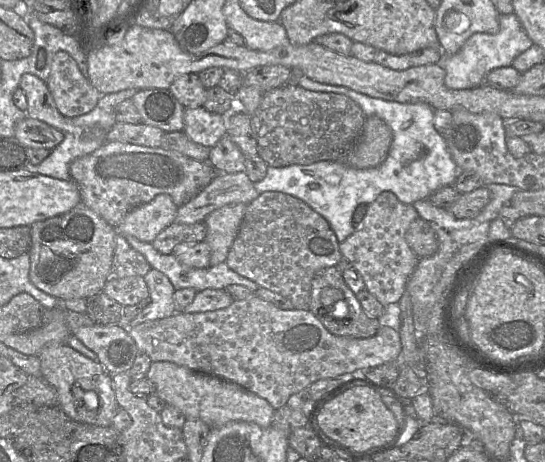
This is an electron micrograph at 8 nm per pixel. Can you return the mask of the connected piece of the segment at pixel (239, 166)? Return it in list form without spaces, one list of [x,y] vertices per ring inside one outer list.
[[[225,135],[210,150],[208,162],[217,173],[244,172],[246,156],[238,146]]]

